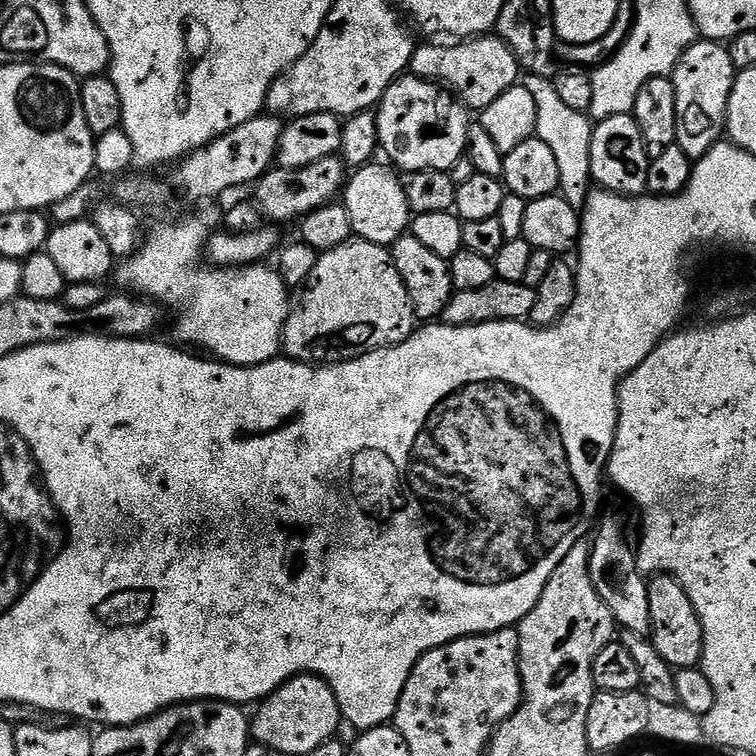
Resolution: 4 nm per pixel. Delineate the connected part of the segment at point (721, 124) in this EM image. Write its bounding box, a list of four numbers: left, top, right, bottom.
[670,39,737,162]

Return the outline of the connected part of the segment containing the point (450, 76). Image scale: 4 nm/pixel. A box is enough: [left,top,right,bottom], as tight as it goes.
[411,34,522,110]

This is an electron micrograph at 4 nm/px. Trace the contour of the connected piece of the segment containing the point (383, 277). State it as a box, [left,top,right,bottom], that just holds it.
[282,238,417,364]

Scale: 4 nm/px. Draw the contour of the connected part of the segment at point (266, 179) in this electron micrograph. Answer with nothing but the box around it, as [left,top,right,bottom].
[254,155,346,226]

